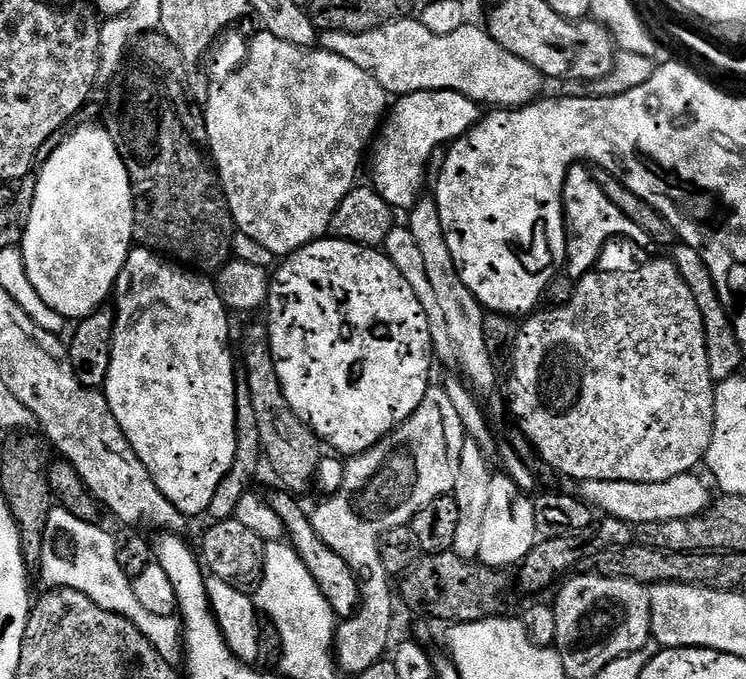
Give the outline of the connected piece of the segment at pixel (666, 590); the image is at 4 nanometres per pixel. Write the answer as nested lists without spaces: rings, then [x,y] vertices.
[[[689,584],[651,585],[650,622],[651,639],[661,649],[666,648],[718,648],[724,644],[724,600],[725,593]]]

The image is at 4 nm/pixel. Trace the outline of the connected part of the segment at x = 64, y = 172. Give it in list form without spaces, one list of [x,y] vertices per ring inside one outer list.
[[[98,126],[71,132],[63,137],[65,140],[56,149],[53,147],[47,153],[48,161],[39,165],[22,251],[30,286],[38,290],[38,298],[42,298],[42,302],[63,316],[65,321],[79,322],[97,311],[107,296],[109,299],[113,295],[118,274],[134,247],[136,202],[130,174],[107,129]]]

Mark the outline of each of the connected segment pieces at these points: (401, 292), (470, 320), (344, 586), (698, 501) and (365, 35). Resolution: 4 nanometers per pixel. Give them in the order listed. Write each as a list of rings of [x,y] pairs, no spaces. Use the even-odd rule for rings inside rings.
[[[321,238],[313,240],[311,244],[305,244],[297,252],[291,253],[281,264],[284,265],[280,269],[278,269],[279,267],[275,269],[268,286],[266,325],[269,346],[272,348],[273,360],[276,363],[285,400],[292,407],[292,411],[298,419],[308,425],[324,444],[328,443],[333,448],[331,450],[333,453],[343,454],[342,452],[345,452],[345,457],[354,457],[358,453],[366,451],[367,448],[372,448],[392,429],[410,419],[428,392],[430,387],[428,375],[432,372],[432,360],[434,361],[428,315],[426,310],[422,310],[422,302],[418,298],[418,294],[414,294],[414,290],[410,290],[410,282],[406,282],[406,278],[402,278],[402,274],[394,266],[394,262],[390,262],[390,258],[385,256],[383,251],[366,248],[362,244],[351,244],[348,240]]]
[[[421,198],[411,208],[406,226],[414,234],[418,246],[422,250],[422,258],[426,261],[426,275],[430,278],[430,286],[434,290],[434,298],[438,298],[438,306],[442,306],[440,317],[446,322],[446,330],[450,330],[455,363],[460,363],[459,371],[463,379],[477,393],[488,392],[496,384],[497,361],[493,360],[486,346],[485,309],[476,301],[474,294],[462,282],[452,260],[450,250],[446,246],[446,238],[442,230],[442,218],[438,214],[435,199]],[[485,316],[485,317],[484,317]],[[464,371],[464,372],[463,372]]]
[[[279,491],[274,493],[273,496],[269,495],[267,502],[274,510],[274,514],[278,514],[278,518],[282,518],[282,526],[293,550],[302,558],[306,570],[310,570],[314,582],[318,582],[318,590],[322,590],[326,602],[330,602],[330,606],[337,617],[355,617],[356,610],[360,607],[362,588],[356,577],[352,575],[350,566],[346,566],[346,562],[342,558],[338,558],[338,554],[334,550],[330,550],[326,546],[326,542],[322,542],[322,538],[318,538],[316,528],[312,524],[311,515],[300,509],[299,502],[295,500],[297,497],[291,491]]]
[[[693,473],[678,475],[666,482],[632,483],[621,480],[586,480],[578,491],[581,500],[593,509],[604,511],[607,517],[626,521],[633,526],[657,524],[658,522],[680,521],[699,516],[707,511],[712,497],[703,482]]]
[[[401,18],[390,24],[383,24],[369,32],[320,32],[318,44],[325,52],[333,52],[354,66],[362,66],[389,94],[407,94],[410,92],[433,92],[434,90],[454,90],[466,98],[475,100],[481,106],[495,106],[500,110],[522,108],[531,104],[541,95],[546,78],[530,62],[522,62],[510,50],[502,50],[498,42],[483,27],[475,28],[472,22],[465,22],[454,34],[433,34],[416,18]]]

